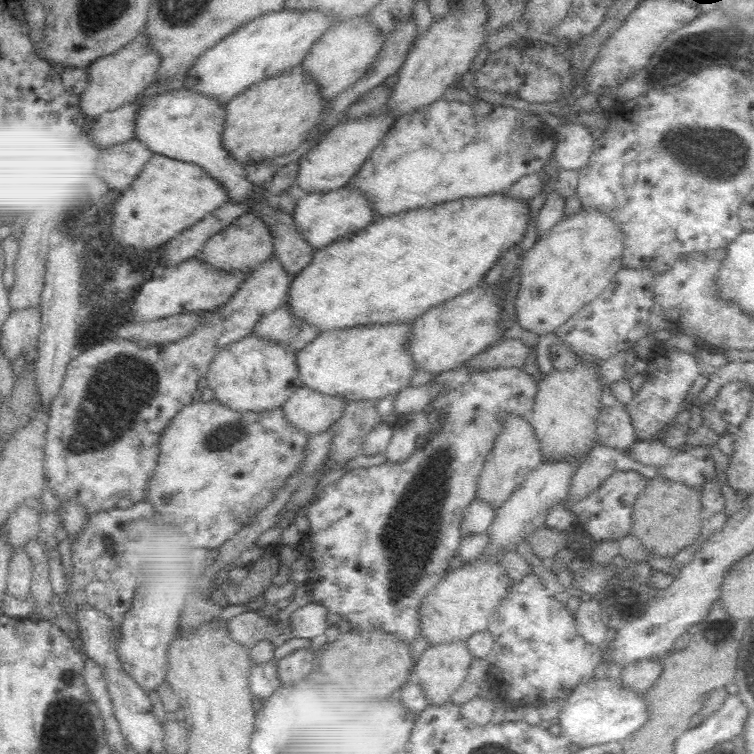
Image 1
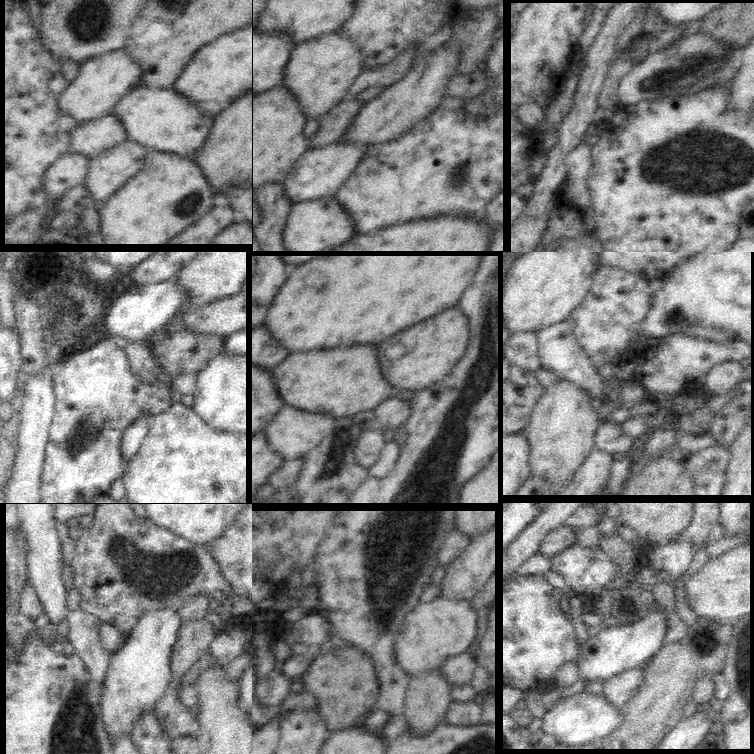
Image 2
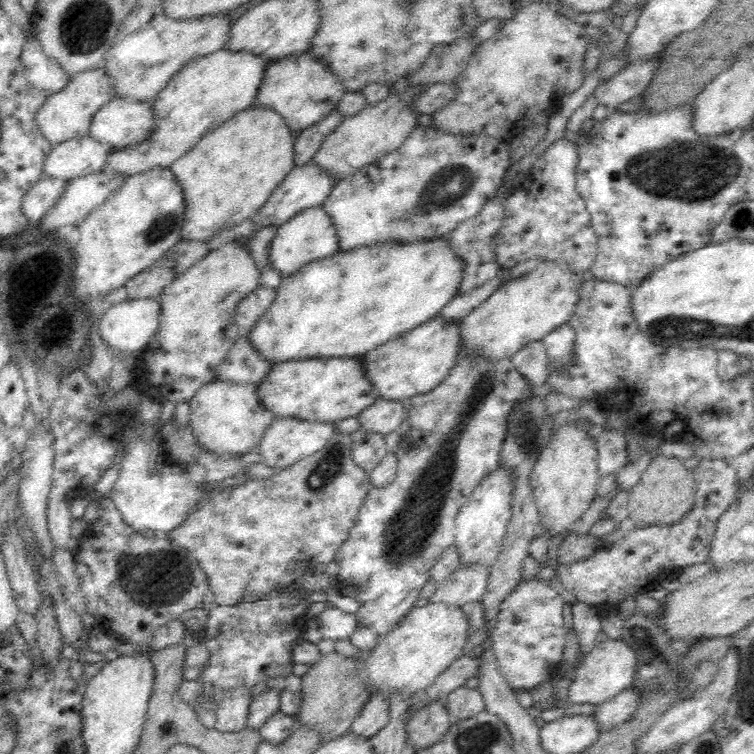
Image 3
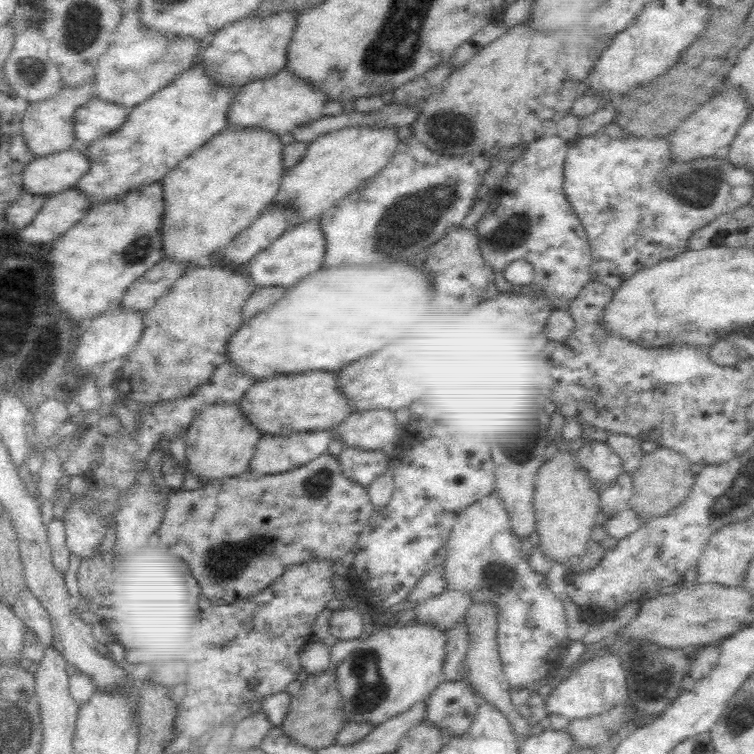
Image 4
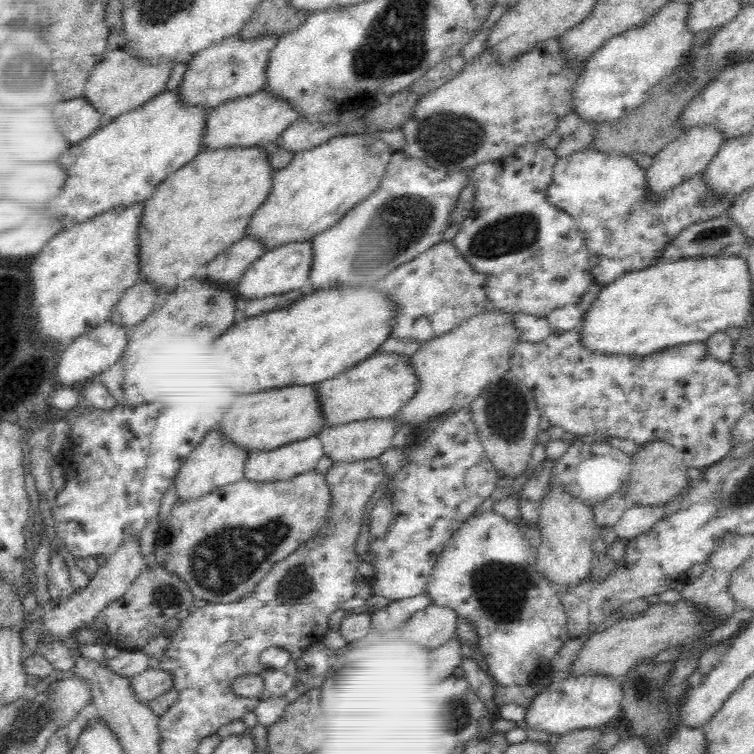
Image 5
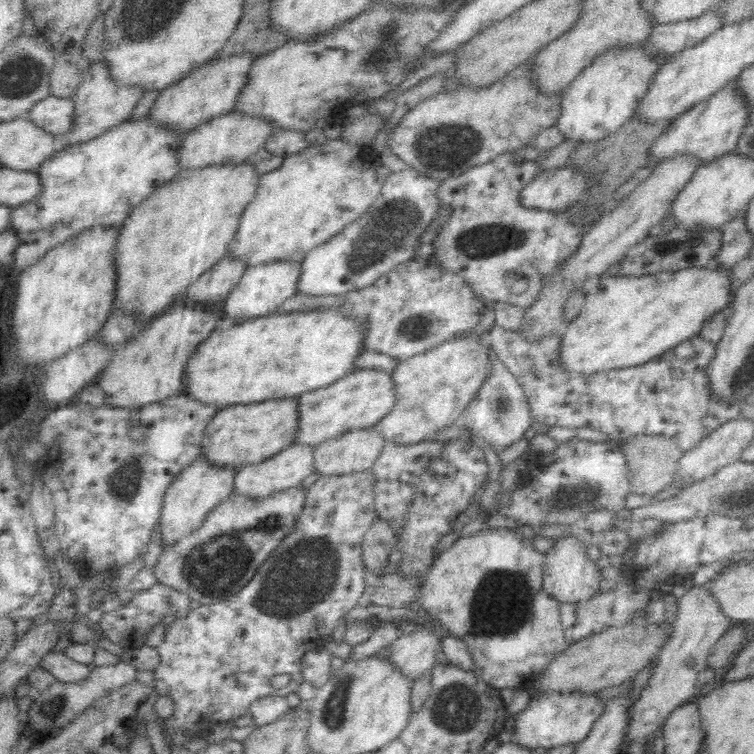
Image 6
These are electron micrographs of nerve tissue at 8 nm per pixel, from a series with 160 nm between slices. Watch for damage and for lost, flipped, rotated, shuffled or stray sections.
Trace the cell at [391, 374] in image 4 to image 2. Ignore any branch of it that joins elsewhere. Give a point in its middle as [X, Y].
[420, 356]

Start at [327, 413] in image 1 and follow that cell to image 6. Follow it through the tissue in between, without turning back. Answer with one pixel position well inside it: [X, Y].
[285, 470]

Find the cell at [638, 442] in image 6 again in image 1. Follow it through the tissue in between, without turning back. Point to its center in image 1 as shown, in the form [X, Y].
[667, 517]

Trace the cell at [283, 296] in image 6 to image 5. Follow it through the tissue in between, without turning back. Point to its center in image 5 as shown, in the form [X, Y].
[286, 268]

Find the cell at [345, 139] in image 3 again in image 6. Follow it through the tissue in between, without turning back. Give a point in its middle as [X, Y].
[314, 195]

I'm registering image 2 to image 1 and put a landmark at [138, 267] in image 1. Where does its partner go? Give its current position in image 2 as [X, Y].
[132, 268]

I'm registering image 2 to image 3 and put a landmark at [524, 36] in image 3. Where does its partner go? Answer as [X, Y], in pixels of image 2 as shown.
[531, 38]

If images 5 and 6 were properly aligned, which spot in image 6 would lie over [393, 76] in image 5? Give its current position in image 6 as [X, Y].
[393, 76]

